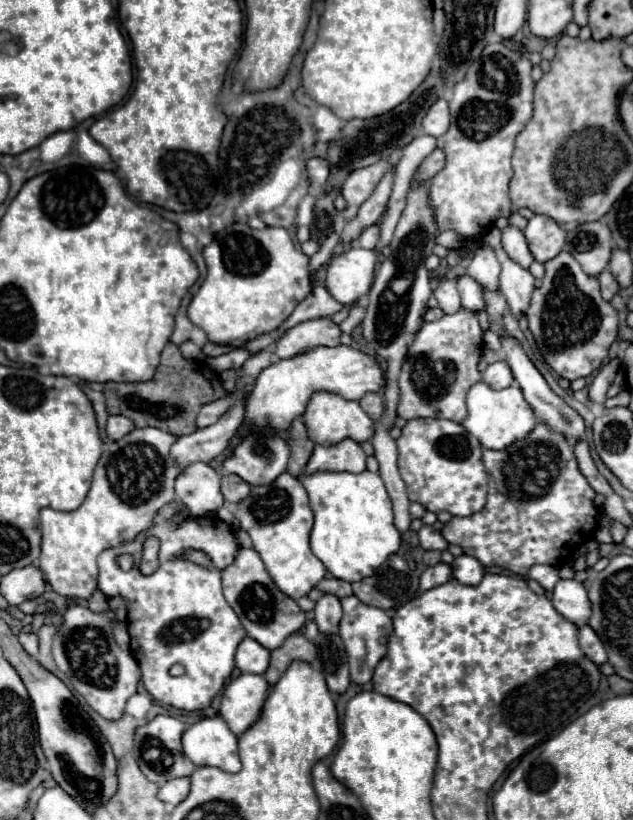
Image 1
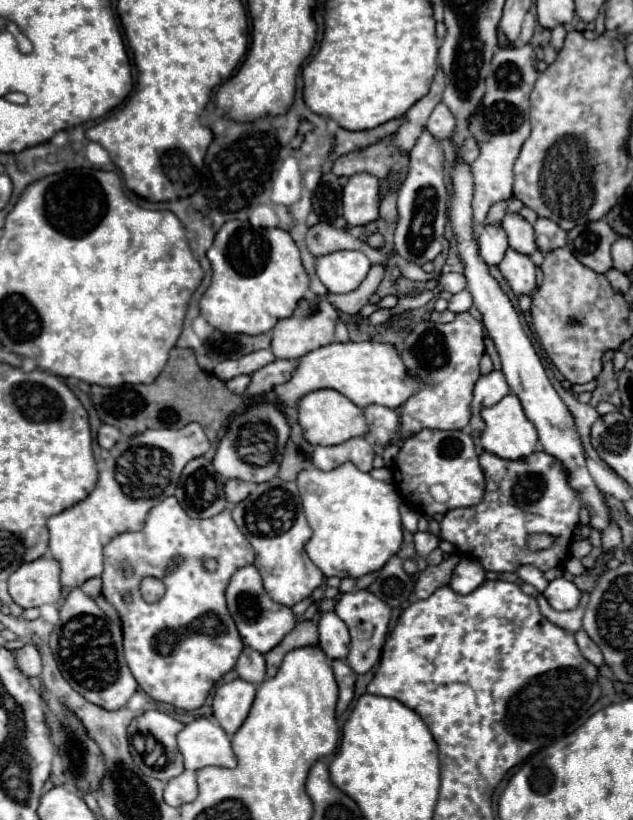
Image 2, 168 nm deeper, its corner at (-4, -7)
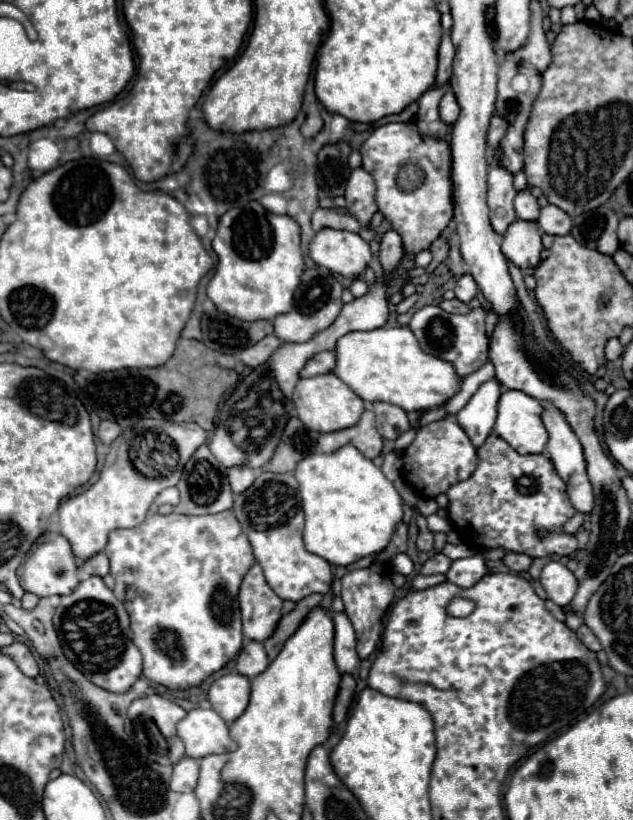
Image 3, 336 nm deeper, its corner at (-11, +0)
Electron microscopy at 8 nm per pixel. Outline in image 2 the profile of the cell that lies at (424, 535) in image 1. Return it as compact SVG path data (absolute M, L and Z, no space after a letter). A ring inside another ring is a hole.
M417 531L413 537L415 537L415 549L417 549L419 557L429 557L429 553L439 547L439 537L435 537L431 533Z

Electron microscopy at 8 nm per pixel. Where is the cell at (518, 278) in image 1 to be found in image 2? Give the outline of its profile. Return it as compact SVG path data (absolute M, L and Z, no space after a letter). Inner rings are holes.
M507 249L505 259L499 265L499 271L507 279L511 291L521 297L521 295L531 295L537 289L535 283L535 265L527 255L521 255L513 249Z

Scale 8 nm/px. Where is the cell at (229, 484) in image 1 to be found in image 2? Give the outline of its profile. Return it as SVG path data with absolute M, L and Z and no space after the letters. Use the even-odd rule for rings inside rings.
M229 479L225 483L225 495L231 503L241 503L245 497L249 497L249 485L239 479Z

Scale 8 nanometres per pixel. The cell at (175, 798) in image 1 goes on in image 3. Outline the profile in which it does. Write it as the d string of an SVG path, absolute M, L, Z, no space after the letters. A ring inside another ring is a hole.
M180 758L174 766L174 774L170 780L170 786L174 792L192 792L198 782L198 770L200 770L200 760L198 758Z

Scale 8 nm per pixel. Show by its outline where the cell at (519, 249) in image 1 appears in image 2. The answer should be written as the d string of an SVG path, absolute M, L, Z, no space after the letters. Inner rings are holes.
M505 215L503 229L507 233L509 247L517 249L517 253L525 253L529 257L537 251L533 227L525 219L521 219L519 215Z

